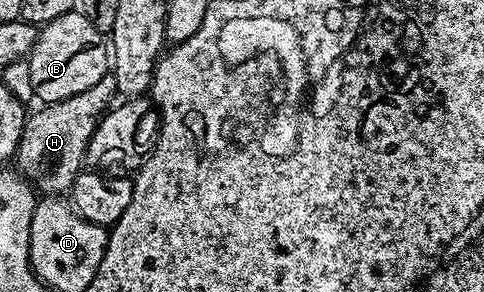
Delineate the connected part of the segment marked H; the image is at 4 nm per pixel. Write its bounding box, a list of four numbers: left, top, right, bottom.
[16,74,115,198]

